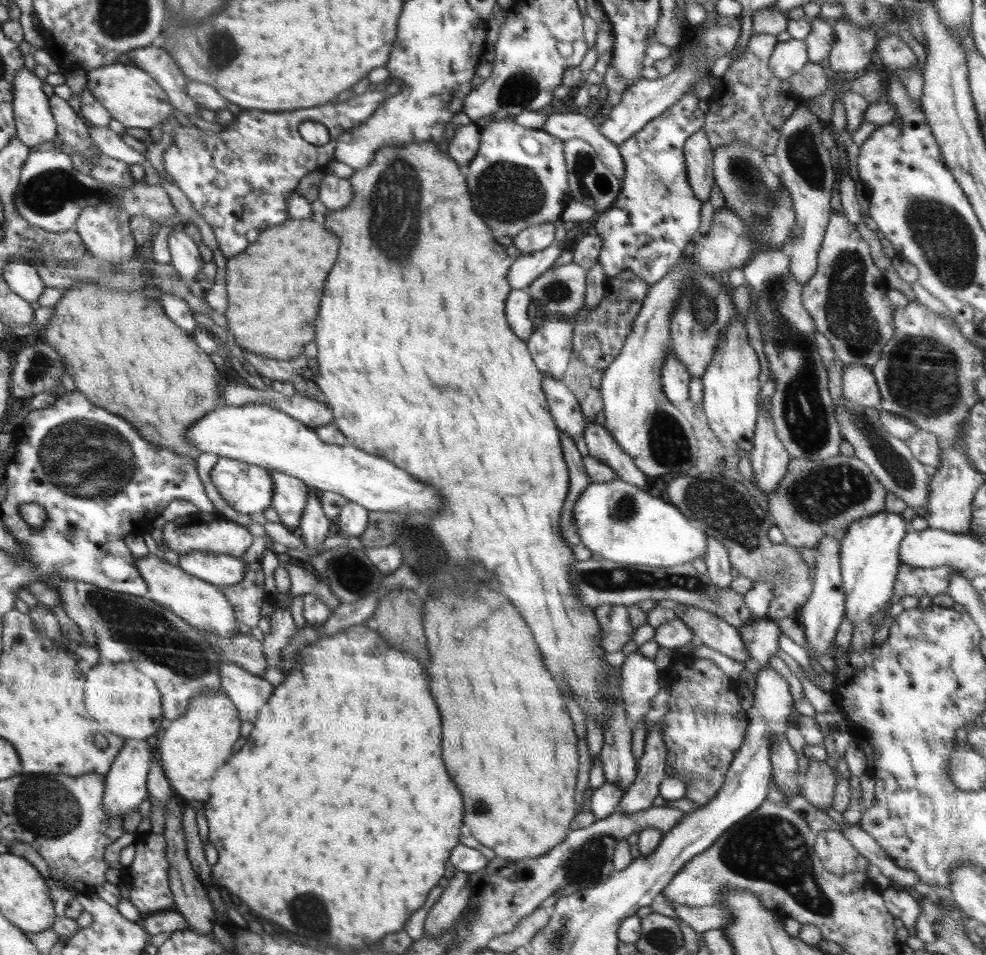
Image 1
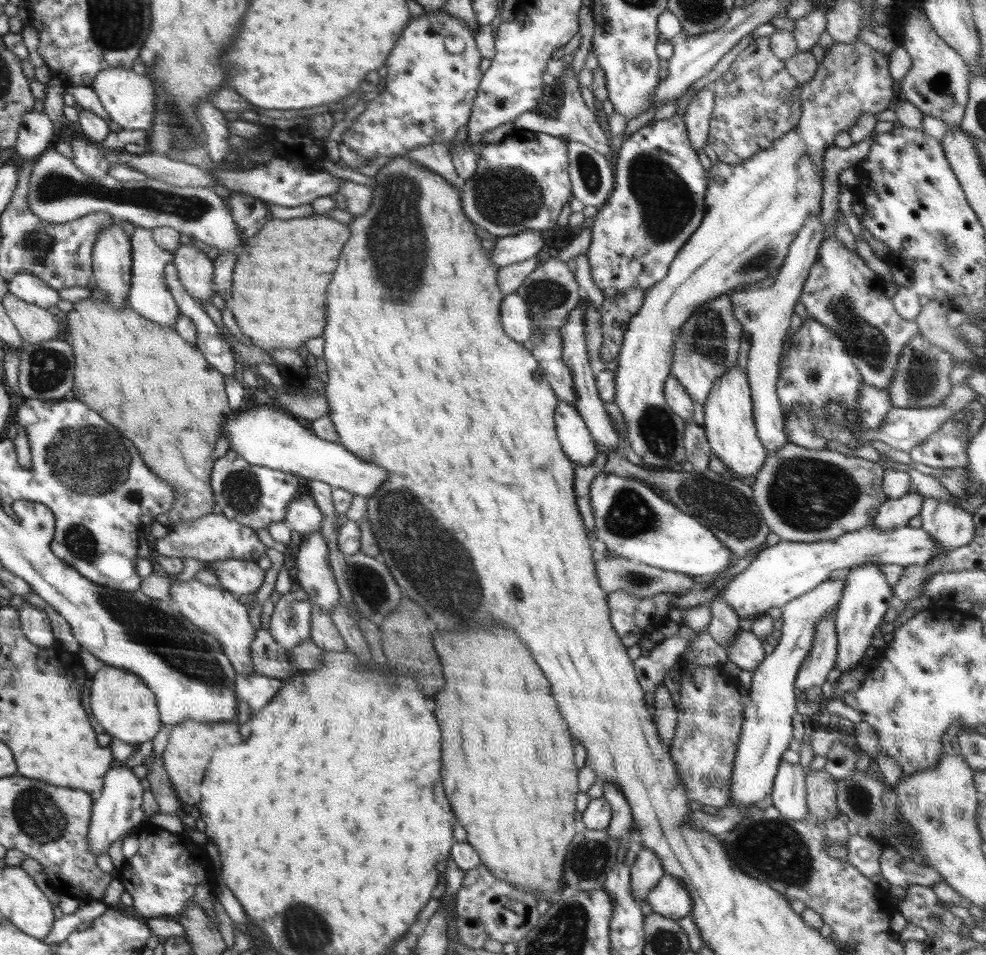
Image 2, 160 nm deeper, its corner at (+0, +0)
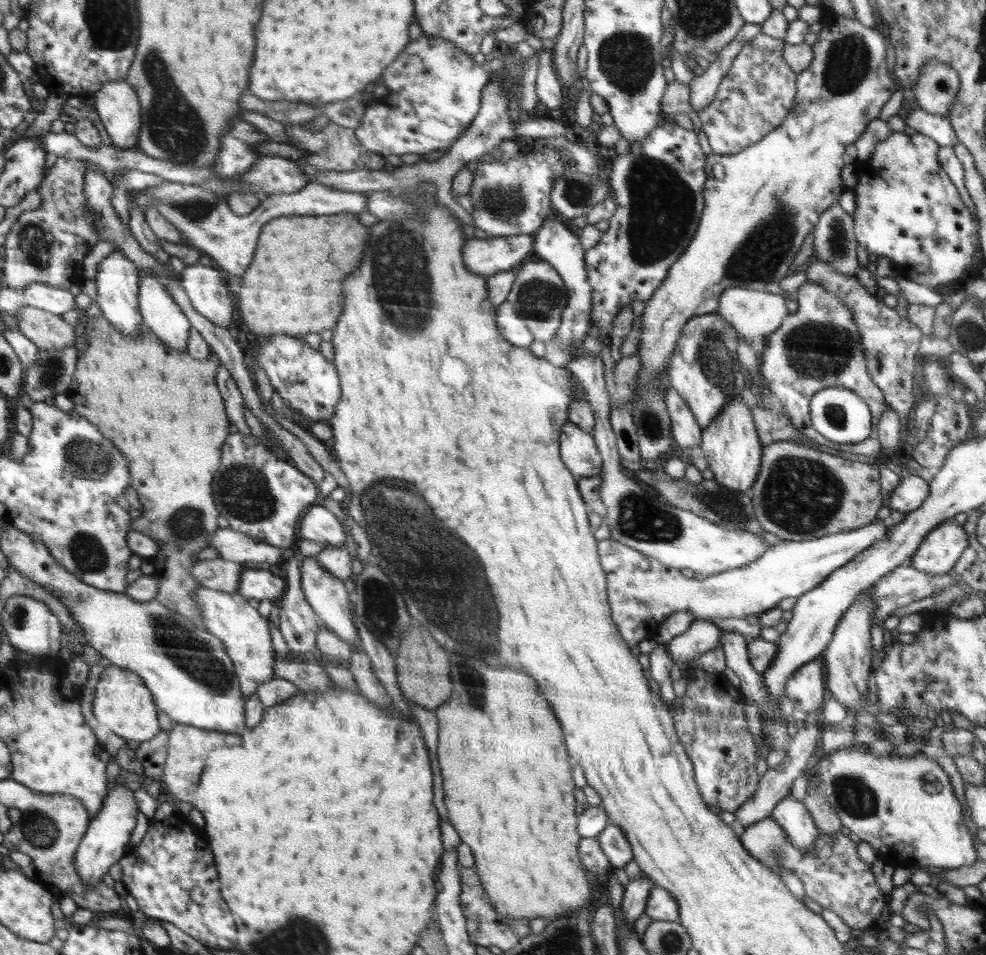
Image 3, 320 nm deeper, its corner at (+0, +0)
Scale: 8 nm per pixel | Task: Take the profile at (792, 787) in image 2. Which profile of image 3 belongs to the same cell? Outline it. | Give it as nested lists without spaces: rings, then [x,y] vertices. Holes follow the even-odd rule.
[[[787,794],[770,815],[783,828],[792,847],[802,853],[810,853],[814,849],[819,832],[803,801],[794,800]]]

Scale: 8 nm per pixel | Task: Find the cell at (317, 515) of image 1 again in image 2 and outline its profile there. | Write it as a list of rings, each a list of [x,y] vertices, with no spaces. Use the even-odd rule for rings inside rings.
[[[320,532],[302,534],[293,578],[307,593],[309,602],[333,614],[340,594],[329,561],[329,545]]]

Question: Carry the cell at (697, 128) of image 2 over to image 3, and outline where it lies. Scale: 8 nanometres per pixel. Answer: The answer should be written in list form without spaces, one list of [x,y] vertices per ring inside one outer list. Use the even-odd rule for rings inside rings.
[[[743,23],[734,40],[722,47],[718,58],[702,66],[699,75],[689,85],[691,91],[689,104],[696,116],[700,116],[700,112],[706,111],[707,106],[712,104],[722,79],[726,77],[740,50],[760,33],[762,33],[760,24]]]

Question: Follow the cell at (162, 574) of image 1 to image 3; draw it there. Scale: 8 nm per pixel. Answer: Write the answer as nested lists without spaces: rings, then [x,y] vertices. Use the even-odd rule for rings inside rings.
[[[200,587],[192,598],[201,610],[203,628],[224,644],[233,664],[237,666],[242,694],[248,700],[263,682],[275,677],[273,638],[270,638],[266,618],[262,618],[239,593]]]

